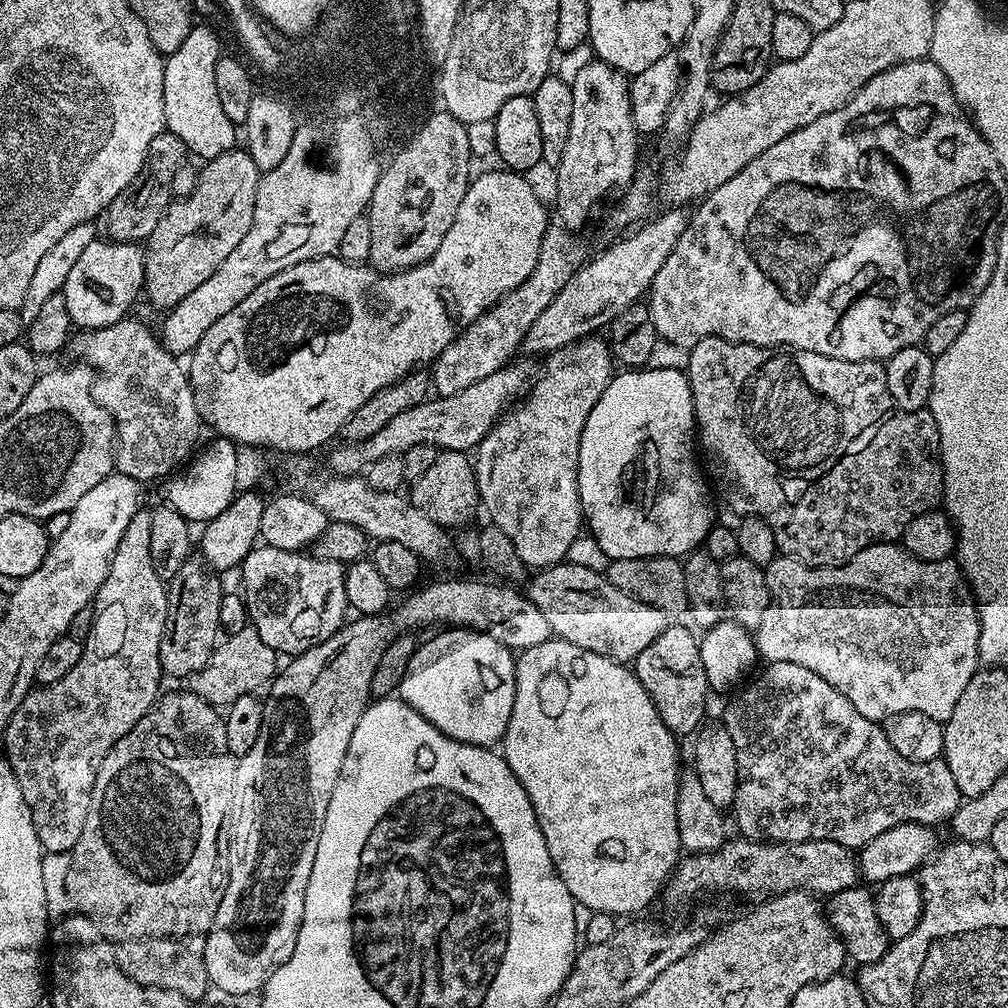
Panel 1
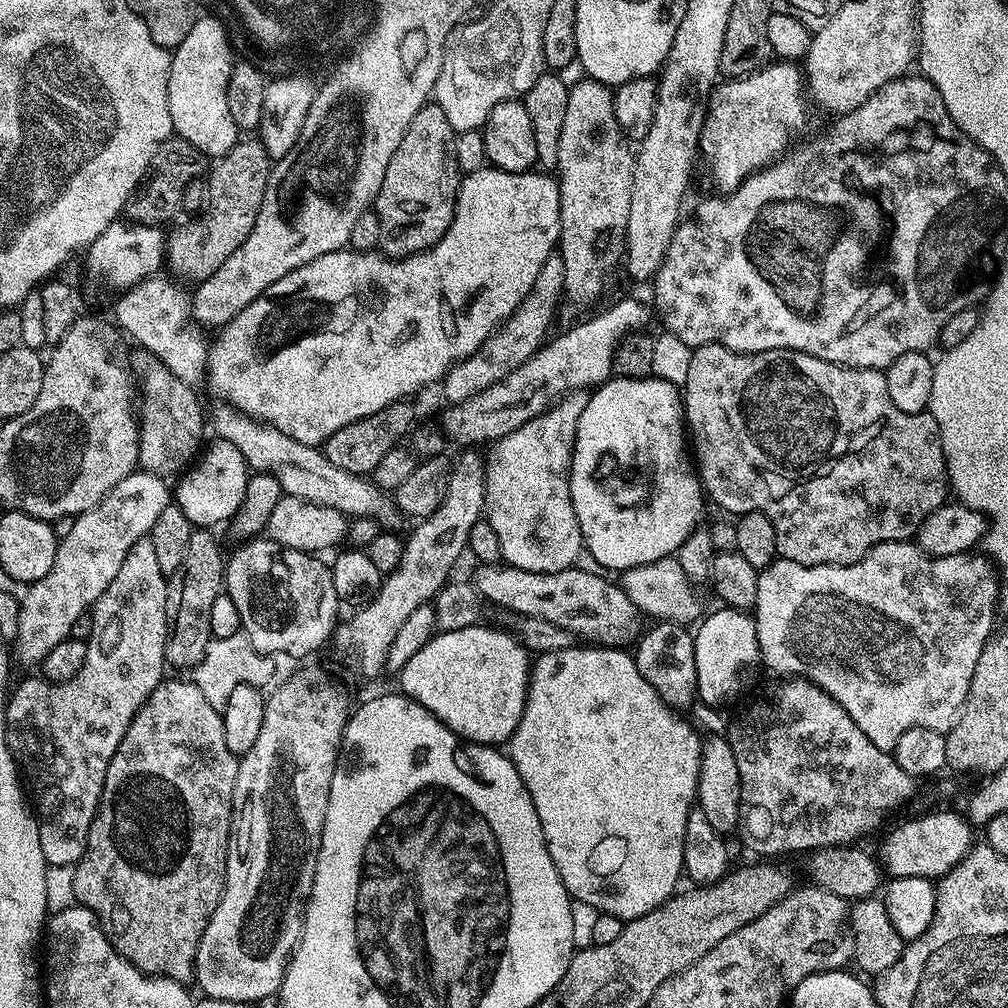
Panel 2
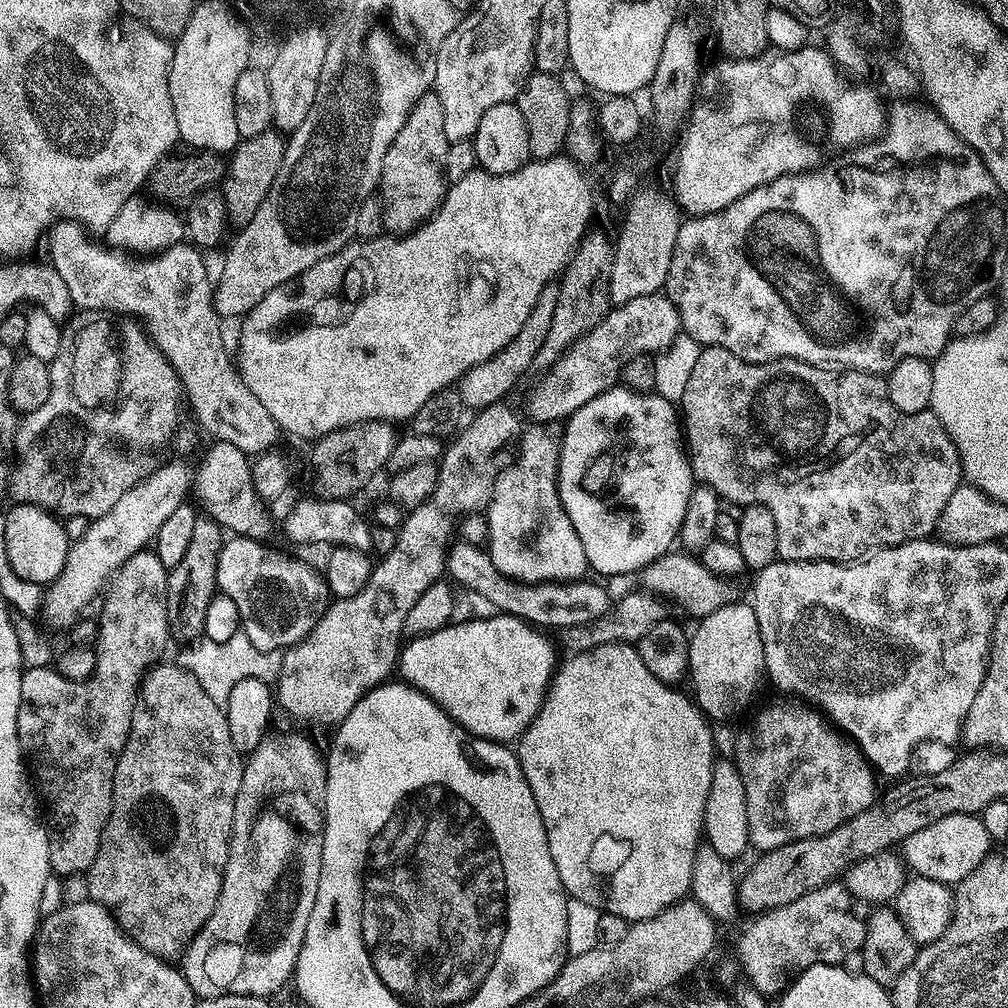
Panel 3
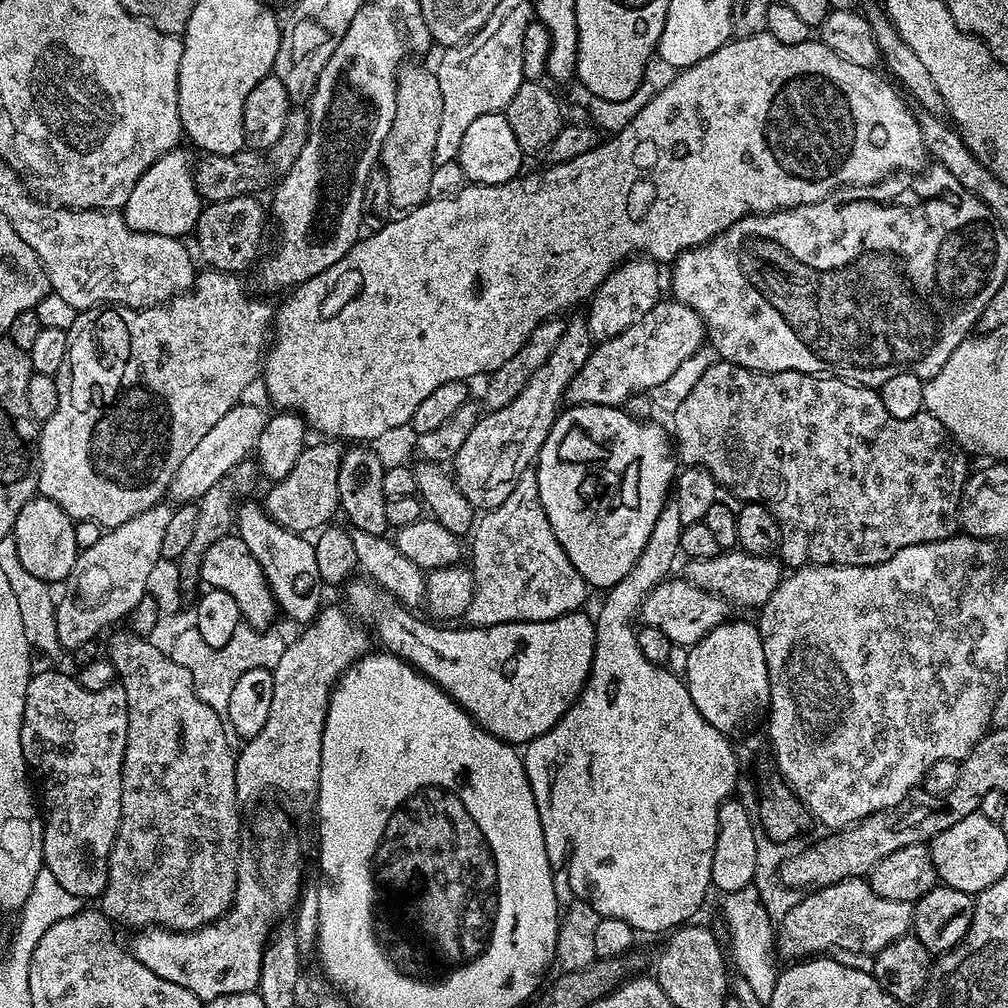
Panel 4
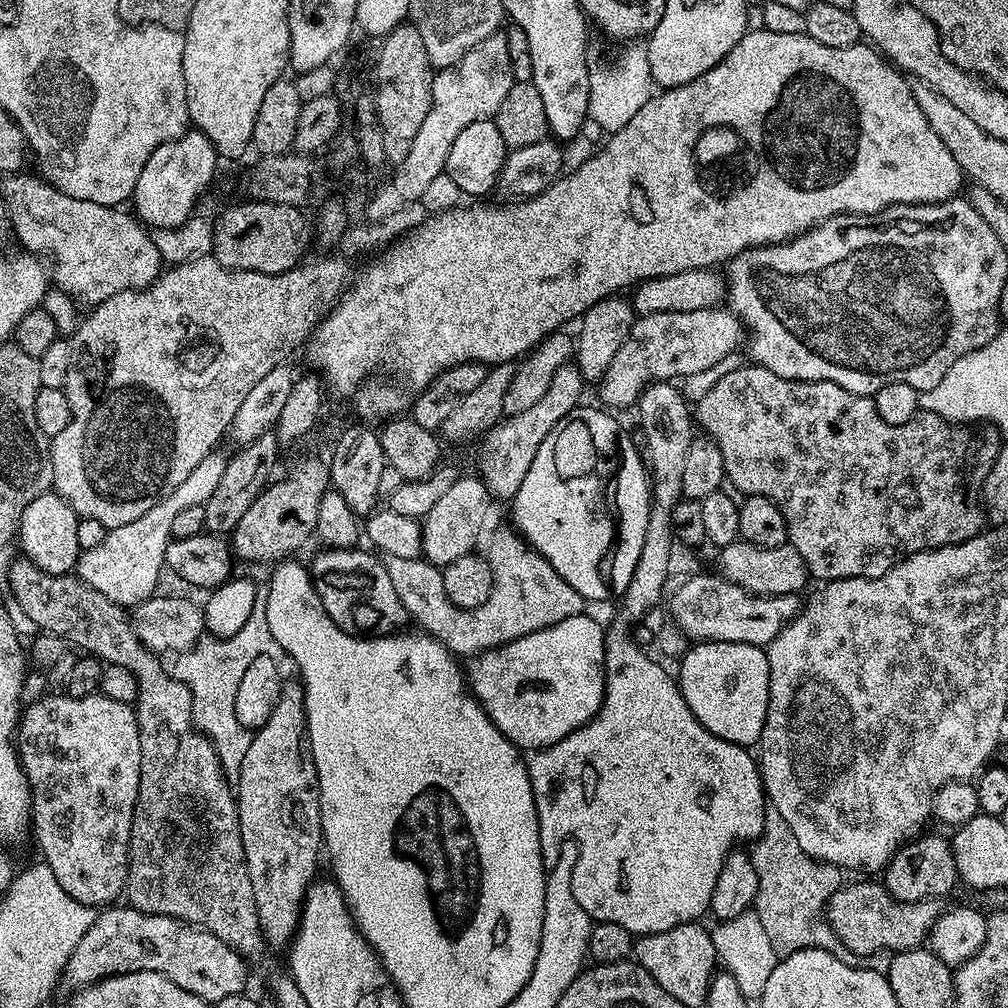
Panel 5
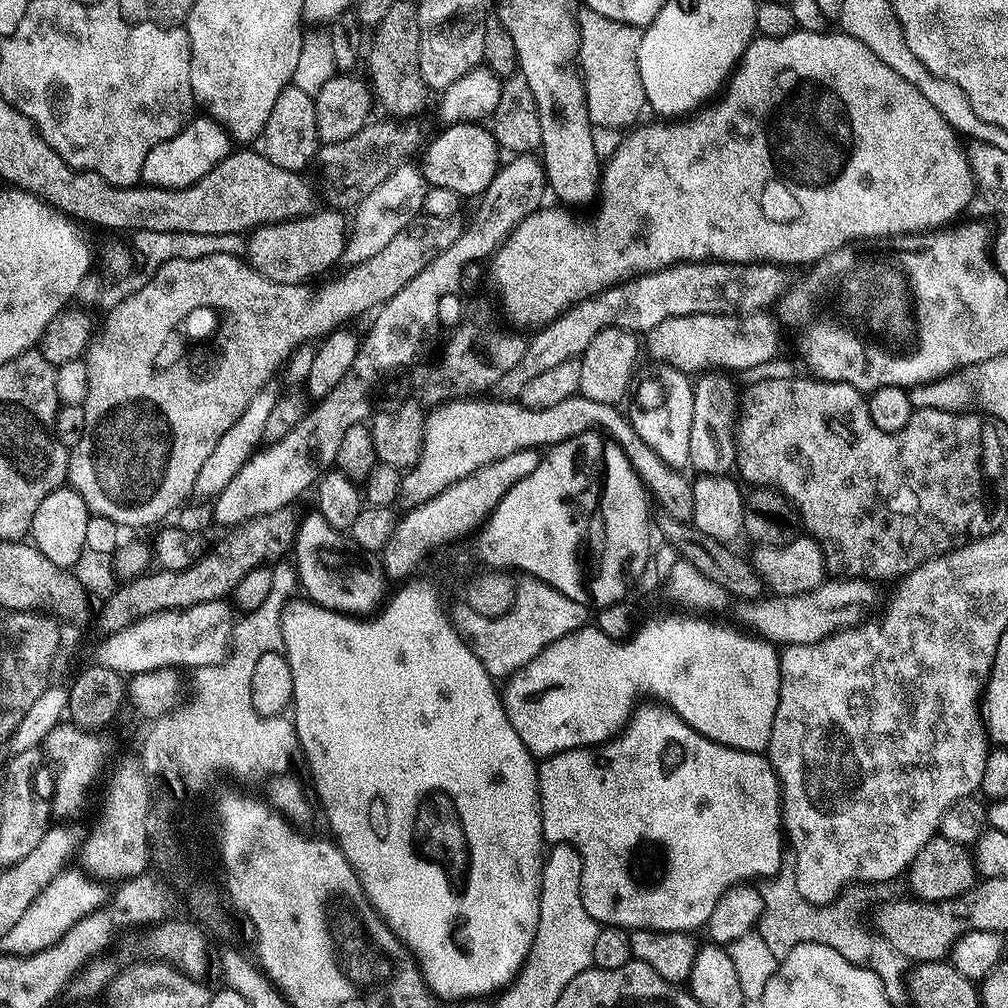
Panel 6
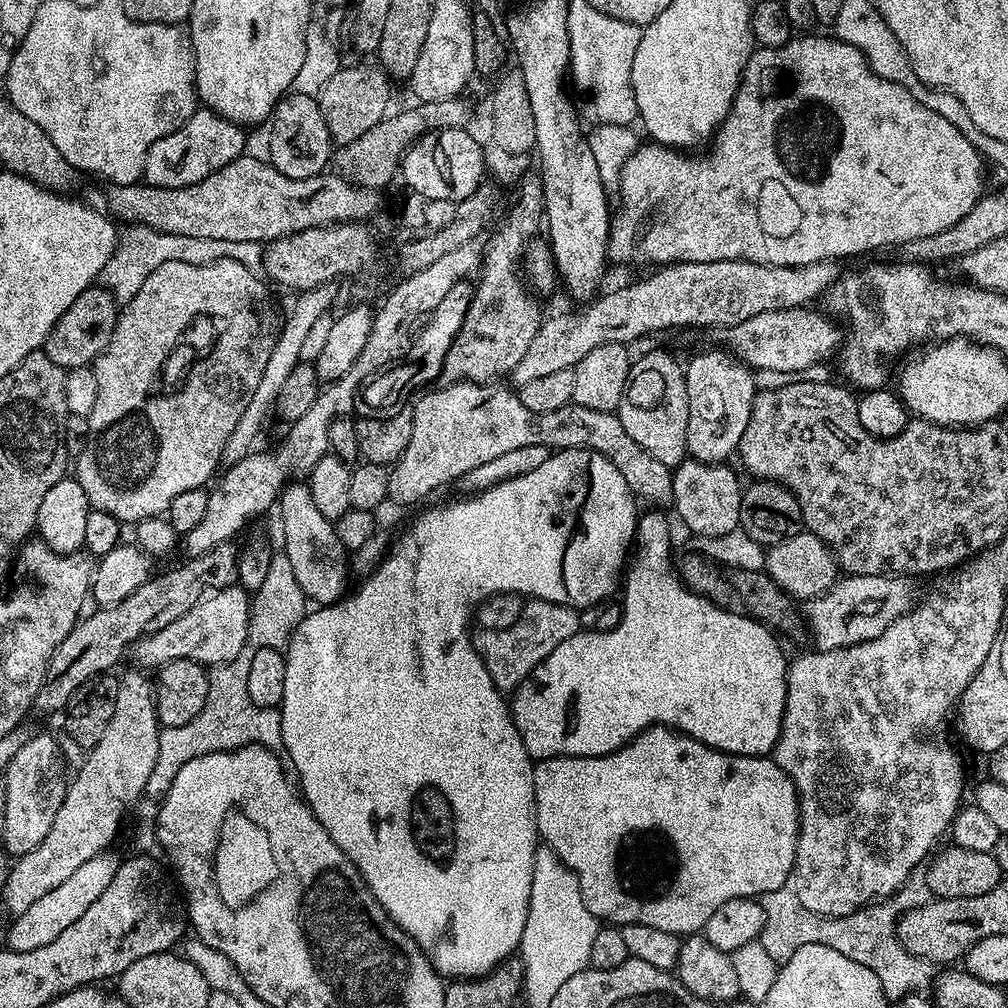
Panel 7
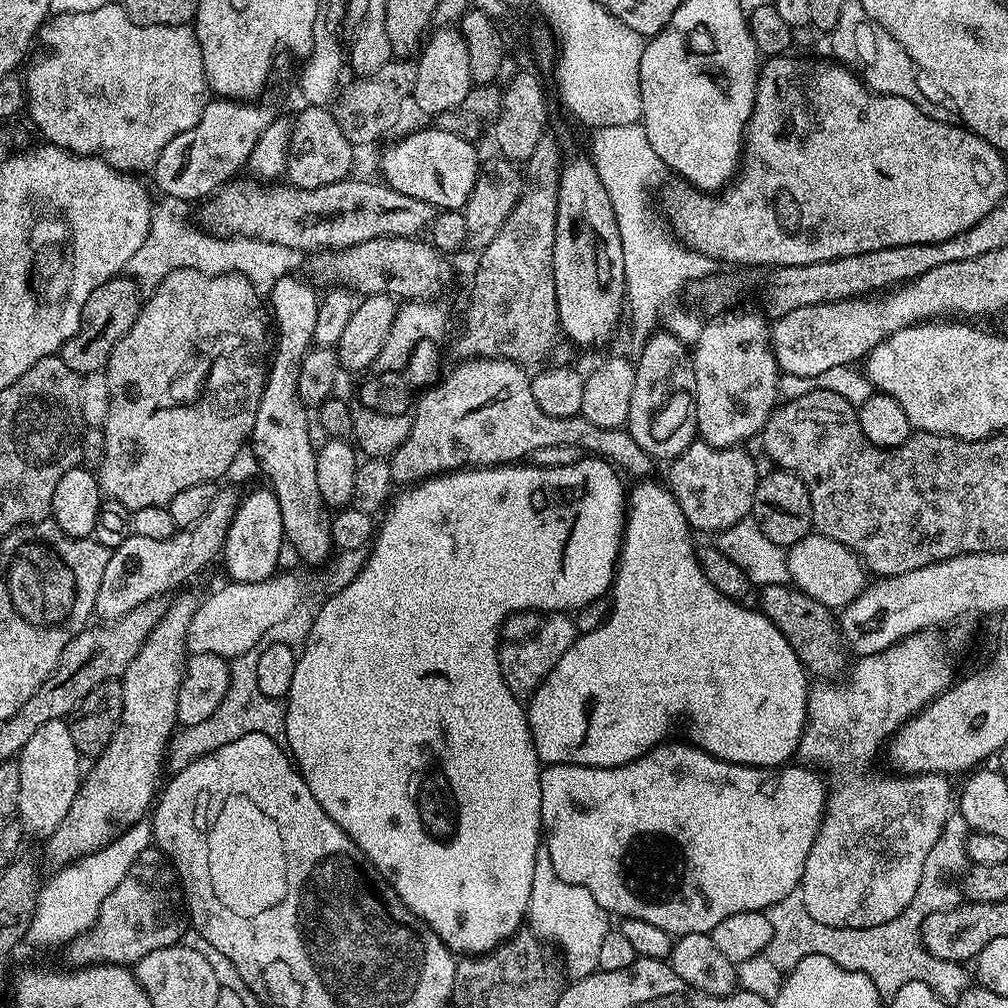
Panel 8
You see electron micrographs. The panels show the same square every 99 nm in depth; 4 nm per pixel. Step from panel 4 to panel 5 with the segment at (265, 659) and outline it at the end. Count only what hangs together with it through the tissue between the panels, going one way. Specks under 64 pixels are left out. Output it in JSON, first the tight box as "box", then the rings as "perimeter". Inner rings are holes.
{"box":[170,591,279,775],"perimeter":[[[257,591],[252,614],[234,637],[212,641],[202,638],[189,650],[181,651],[170,666],[170,674],[187,685],[192,698],[192,719],[197,729],[211,741],[225,775],[239,775],[242,760],[250,748],[253,733],[241,726],[234,713],[237,688],[246,667],[260,656],[279,655],[279,641],[270,634],[266,622],[265,591]]]}

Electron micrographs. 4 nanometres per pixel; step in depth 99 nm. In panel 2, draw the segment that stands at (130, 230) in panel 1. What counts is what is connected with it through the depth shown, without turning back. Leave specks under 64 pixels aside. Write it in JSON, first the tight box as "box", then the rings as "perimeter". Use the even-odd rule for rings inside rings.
{"box":[123,138,209,225],"perimeter":[[[169,138],[161,144],[154,154],[154,158],[148,167],[138,187],[132,192],[132,197],[126,202],[123,215],[133,224],[167,225],[167,220],[175,212],[181,211],[183,192],[192,180],[203,177],[209,171],[209,157],[204,156],[190,142],[179,138]]]}

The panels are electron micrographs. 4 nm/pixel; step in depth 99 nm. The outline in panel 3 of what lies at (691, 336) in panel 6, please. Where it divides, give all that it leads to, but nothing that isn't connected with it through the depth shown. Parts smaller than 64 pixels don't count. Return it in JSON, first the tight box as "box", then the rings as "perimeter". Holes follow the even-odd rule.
{"box":[528,294,681,426],"perimeter":[[[663,294],[633,298],[632,301],[613,307],[594,330],[568,348],[555,367],[549,369],[544,382],[532,396],[528,410],[540,426],[552,426],[555,420],[567,421],[590,398],[617,387],[624,367],[632,360],[659,354],[674,343],[681,334],[678,310]]]}

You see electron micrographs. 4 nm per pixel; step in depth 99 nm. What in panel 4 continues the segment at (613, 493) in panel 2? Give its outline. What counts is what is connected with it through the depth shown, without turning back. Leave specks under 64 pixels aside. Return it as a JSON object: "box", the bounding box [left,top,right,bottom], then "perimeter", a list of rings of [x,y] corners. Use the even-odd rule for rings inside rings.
{"box":[534,406,678,589],"perimeter":[[[568,406],[557,416],[534,461],[538,498],[554,530],[554,538],[558,538],[562,550],[566,550],[566,558],[574,562],[574,570],[578,570],[593,589],[613,588],[620,577],[627,574],[629,567],[634,566],[636,555],[642,554],[646,546],[644,528],[640,528],[640,544],[636,544],[636,540],[632,540],[632,544],[628,544],[628,540],[624,540],[624,544],[616,544],[620,524],[624,524],[624,532],[632,532],[632,524],[628,524],[628,520],[632,520],[632,512],[624,516],[624,508],[620,508],[620,504],[608,504],[608,500],[604,500],[604,496],[612,496],[612,492],[624,492],[620,472],[612,472],[608,464],[624,460],[624,456],[632,452],[632,440],[624,444],[624,440],[608,440],[608,436],[656,436],[656,488],[660,488],[660,496],[670,496],[678,475],[678,457],[673,441],[665,425],[663,428],[652,423],[635,420],[620,406]],[[608,452],[612,452],[616,460],[608,460]],[[616,508],[620,508],[620,512],[616,512]],[[620,516],[624,516],[624,520],[620,520]]]}

